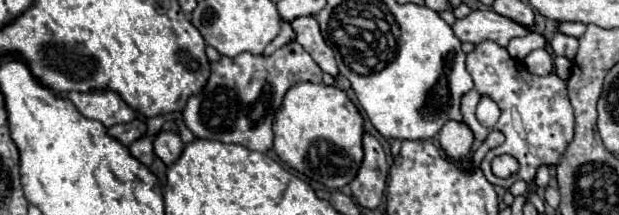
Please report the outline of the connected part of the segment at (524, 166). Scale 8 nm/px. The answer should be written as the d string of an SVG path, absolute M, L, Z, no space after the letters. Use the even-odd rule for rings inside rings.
M490 40L480 42L480 44L474 46L474 50L466 56L466 70L470 72L470 76L472 76L472 80L474 80L474 90L470 90L470 92L466 92L466 94L462 96L462 118L464 118L464 122L472 128L476 140L480 140L480 142L484 142L486 136L490 134L490 130L494 130L494 128L500 130L500 132L506 136L506 142L504 142L502 146L498 146L498 148L488 150L488 154L484 156L484 160L482 160L482 164L480 164L480 170L482 170L482 174L486 176L486 180L488 180L490 184L502 186L502 188L510 188L510 186L516 182L516 180L496 178L496 176L492 174L490 162L492 162L492 158L498 156L498 154L512 154L512 156L520 162L520 172L518 172L516 178L518 178L518 180L524 180L524 182L534 180L536 170L538 170L540 166L556 166L556 164L562 160L562 154L564 154L566 146L568 146L568 144L572 142L572 138L574 138L574 110L572 110L570 100L568 100L568 94L566 94L566 82L560 80L554 72L550 72L550 74L546 74L546 76L528 74L528 70L524 68L524 64L522 64L520 60L512 58L504 46L498 46L496 42L490 42ZM482 96L492 98L492 100L498 104L498 108L502 110L502 116L500 116L500 120L498 120L498 124L496 124L494 128L484 128L484 126L480 126L480 122L476 120L476 104L480 102Z

